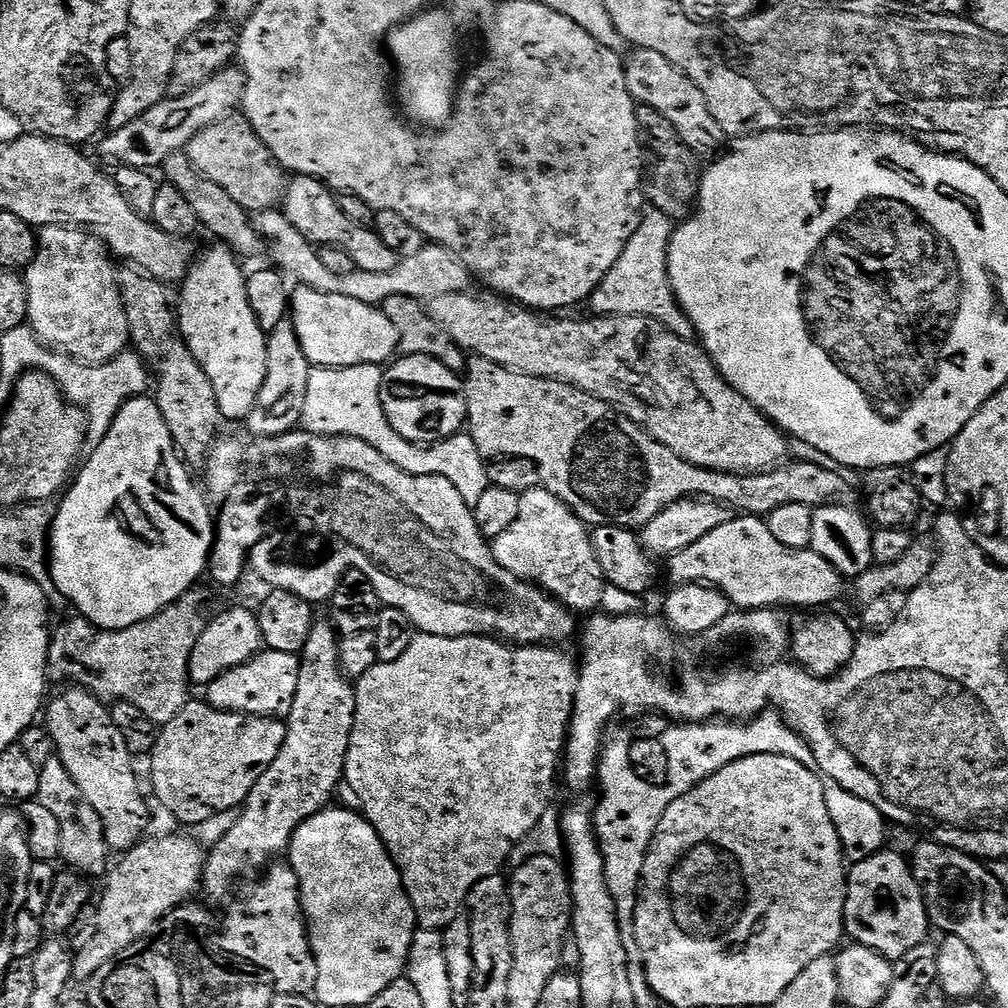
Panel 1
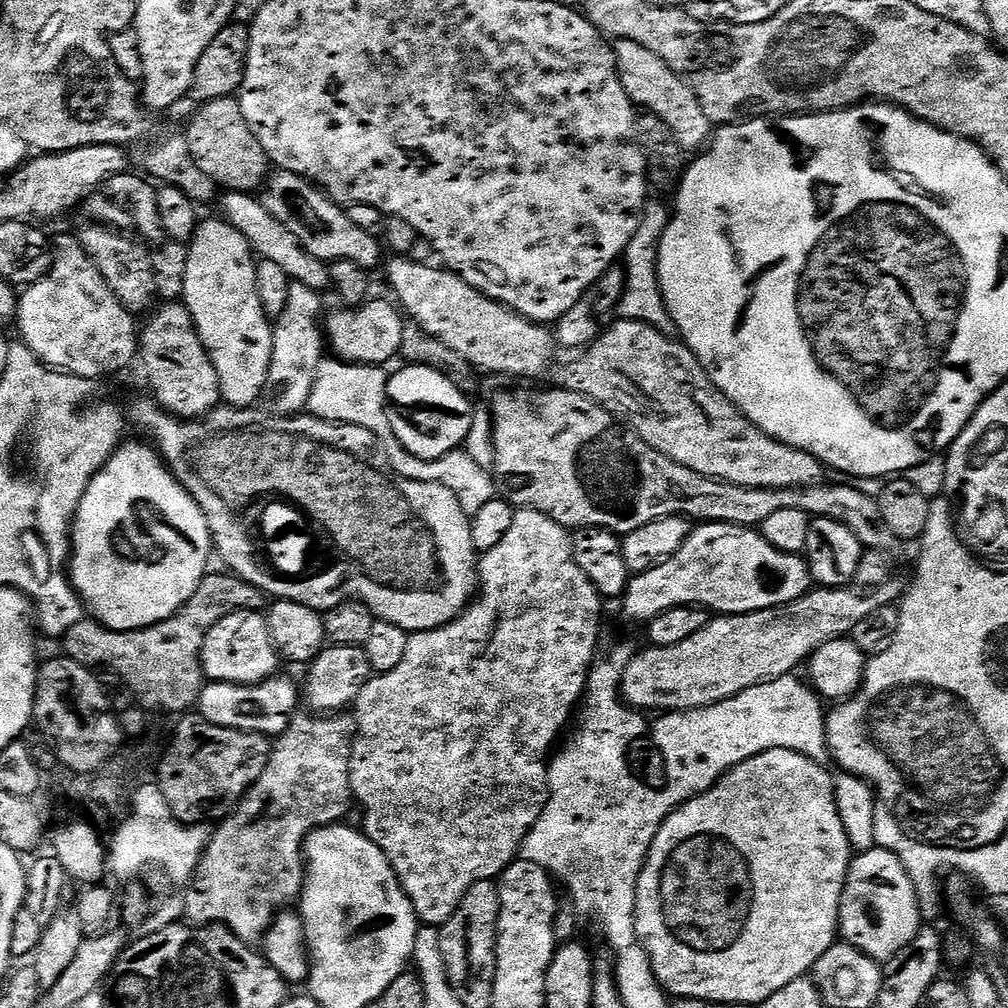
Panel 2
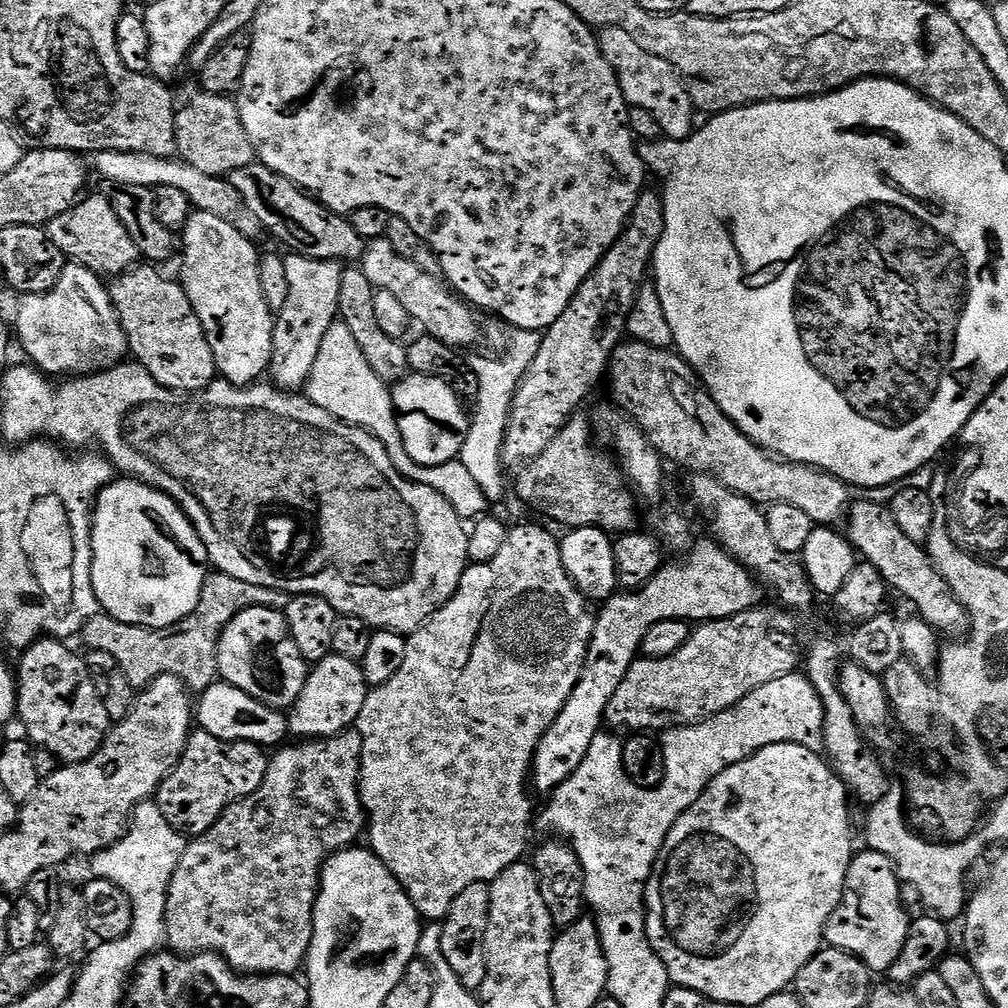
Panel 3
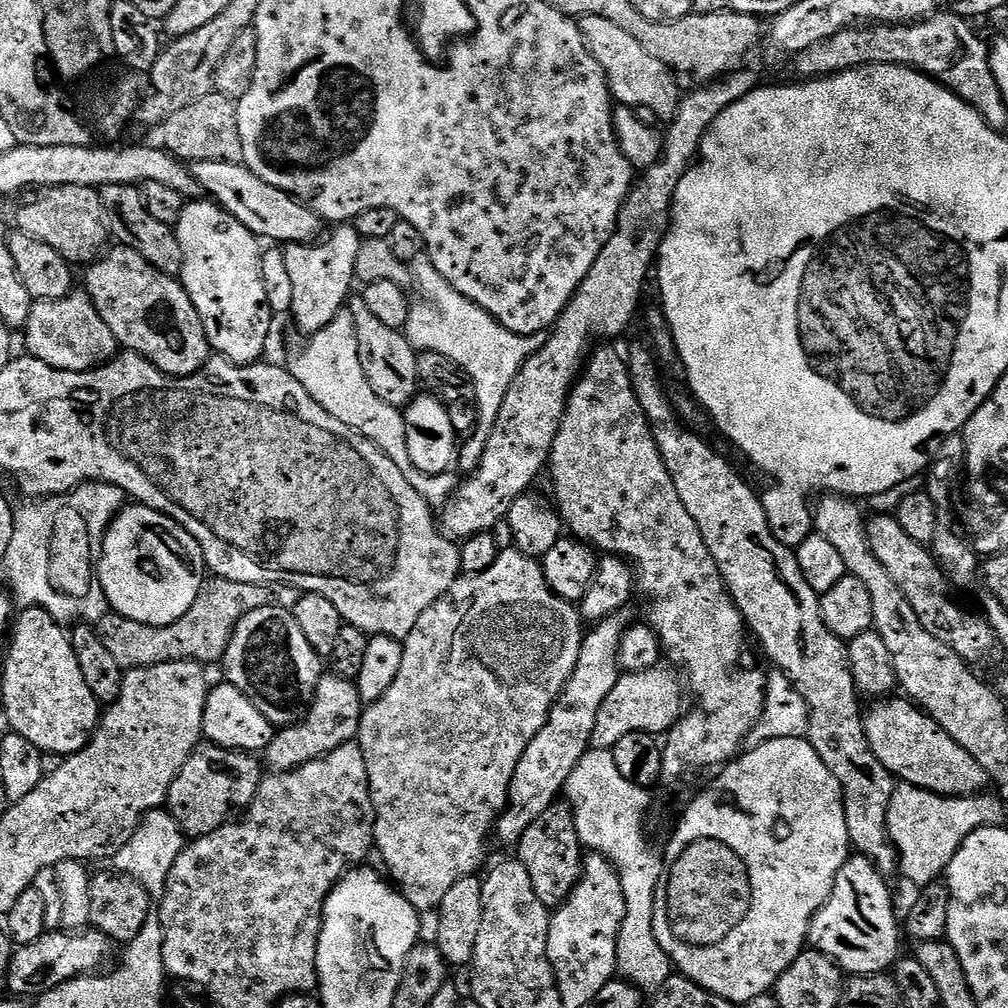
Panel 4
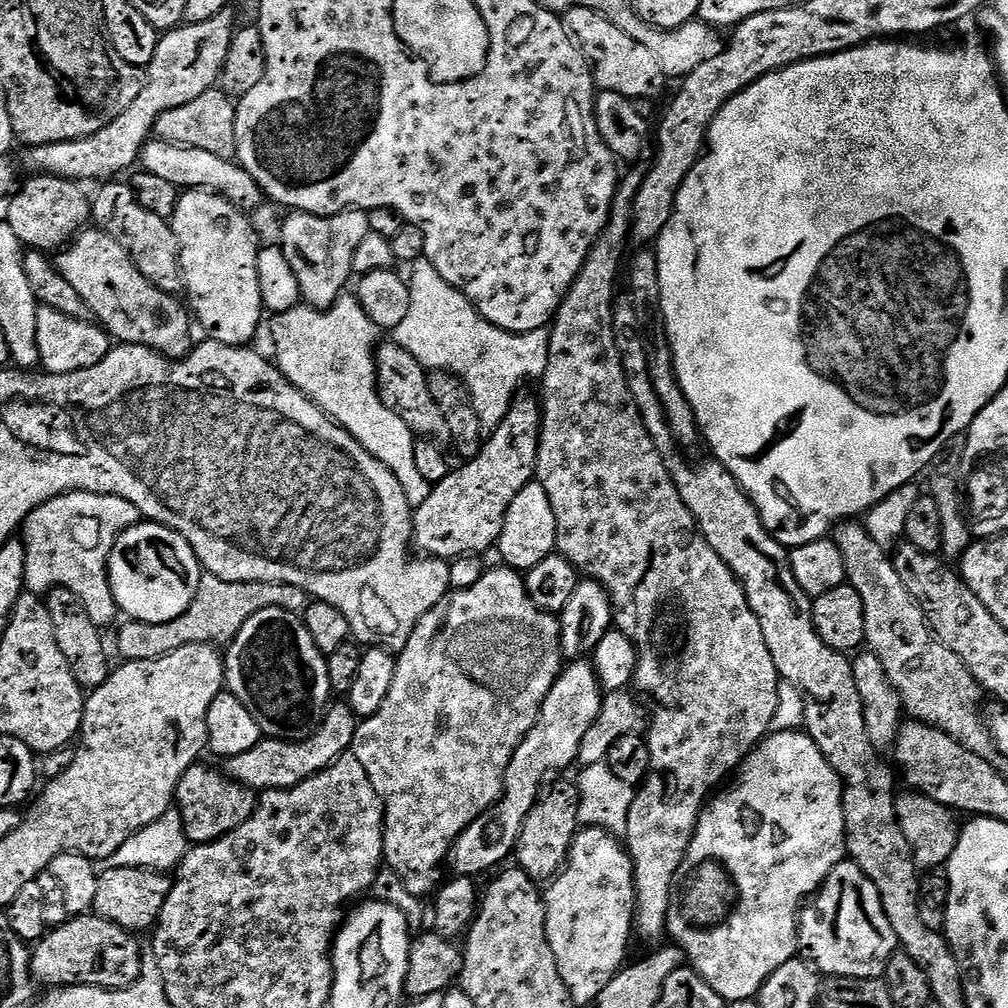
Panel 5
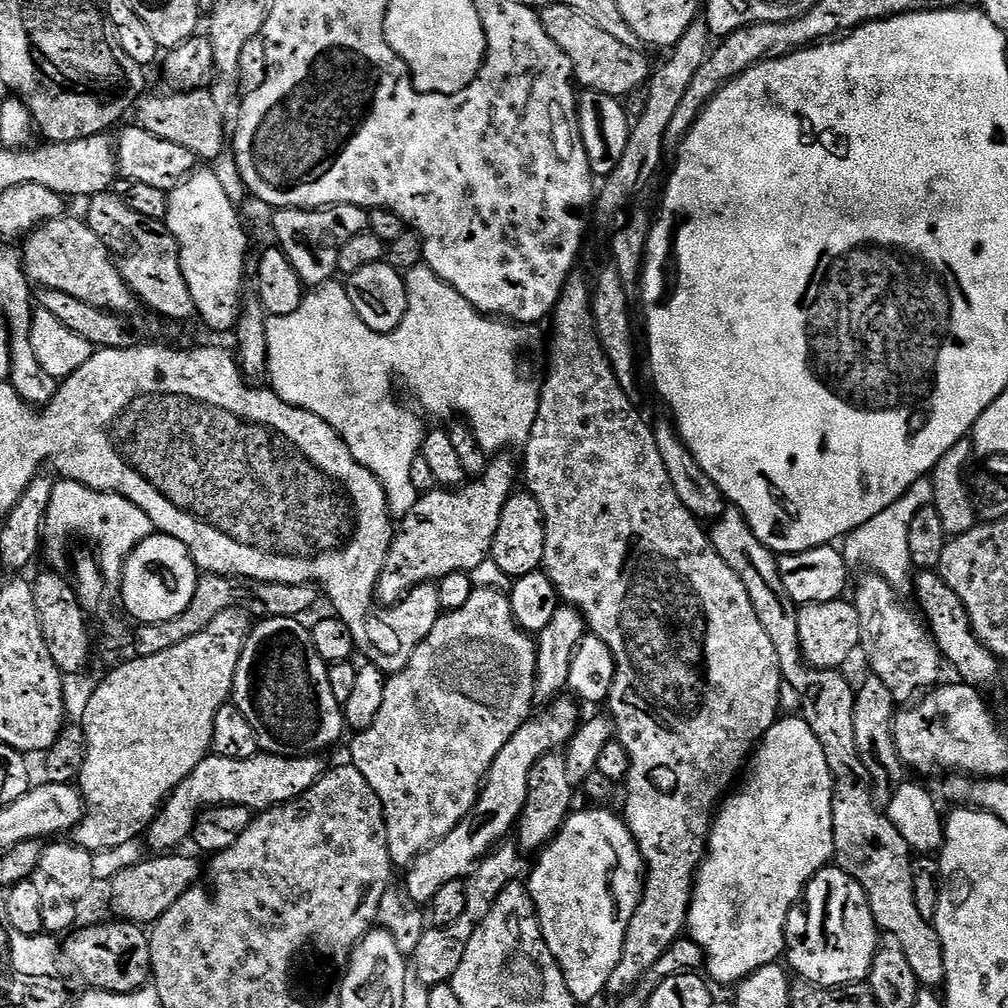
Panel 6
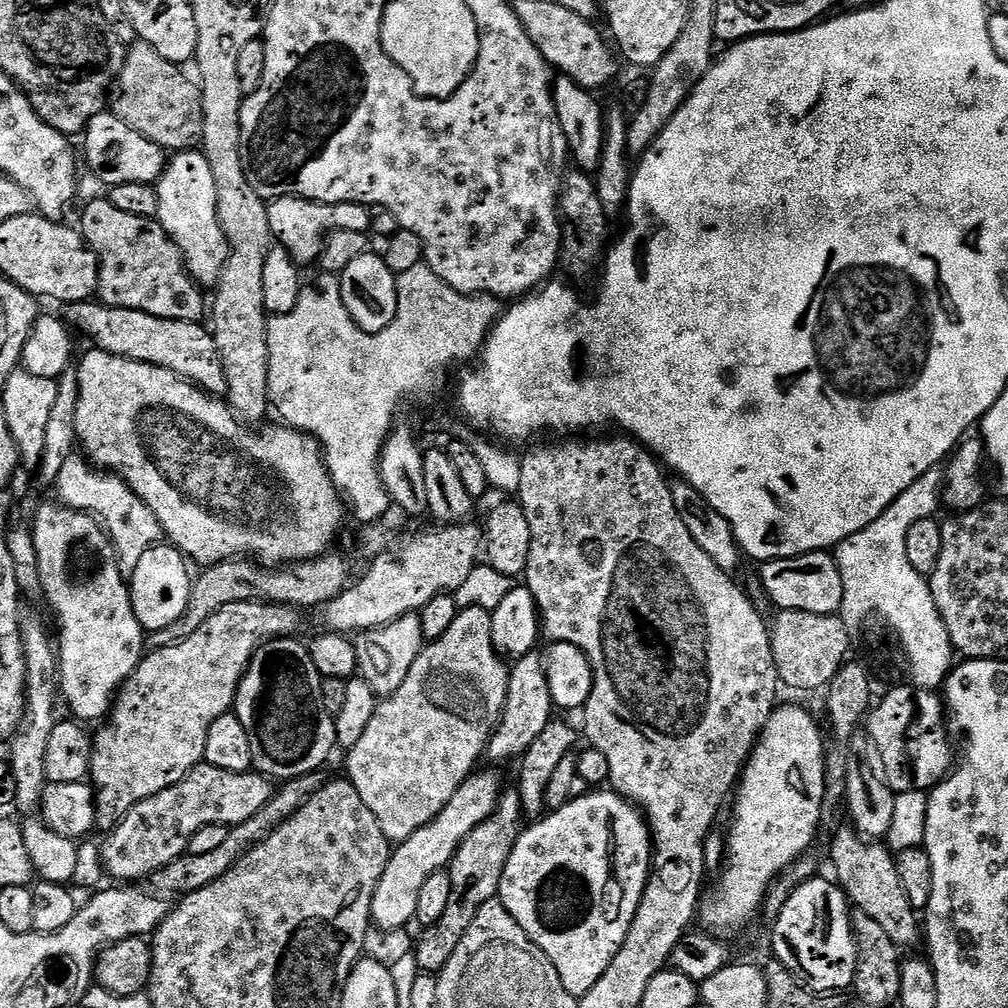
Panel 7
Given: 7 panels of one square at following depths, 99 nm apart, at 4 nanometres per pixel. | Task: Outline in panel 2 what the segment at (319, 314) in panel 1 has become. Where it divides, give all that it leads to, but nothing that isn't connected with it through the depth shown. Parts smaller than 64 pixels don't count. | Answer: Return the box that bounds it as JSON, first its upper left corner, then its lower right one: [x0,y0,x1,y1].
[326,299,405,365]

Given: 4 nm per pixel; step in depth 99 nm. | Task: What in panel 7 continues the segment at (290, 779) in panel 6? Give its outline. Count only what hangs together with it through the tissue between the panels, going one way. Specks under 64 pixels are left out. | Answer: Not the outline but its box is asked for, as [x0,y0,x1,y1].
[102,763,274,882]

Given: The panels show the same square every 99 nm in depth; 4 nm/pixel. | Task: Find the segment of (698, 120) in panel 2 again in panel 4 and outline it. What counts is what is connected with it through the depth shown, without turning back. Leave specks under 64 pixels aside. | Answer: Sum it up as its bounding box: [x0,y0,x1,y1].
[578,16,682,121]

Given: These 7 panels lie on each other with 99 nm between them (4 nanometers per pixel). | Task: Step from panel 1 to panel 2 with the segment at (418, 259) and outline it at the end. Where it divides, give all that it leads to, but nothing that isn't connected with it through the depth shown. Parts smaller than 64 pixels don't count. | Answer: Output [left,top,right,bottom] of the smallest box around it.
[220,191,329,293]

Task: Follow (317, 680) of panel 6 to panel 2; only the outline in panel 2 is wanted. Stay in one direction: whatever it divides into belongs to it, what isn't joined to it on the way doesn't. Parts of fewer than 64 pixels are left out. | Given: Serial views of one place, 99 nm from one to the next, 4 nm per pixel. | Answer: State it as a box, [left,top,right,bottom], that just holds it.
[200,610,282,684]

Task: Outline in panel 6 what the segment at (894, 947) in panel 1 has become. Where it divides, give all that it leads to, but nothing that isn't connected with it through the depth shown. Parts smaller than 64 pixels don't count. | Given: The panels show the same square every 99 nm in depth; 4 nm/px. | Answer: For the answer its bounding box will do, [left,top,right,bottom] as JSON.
[784,866,878,988]

